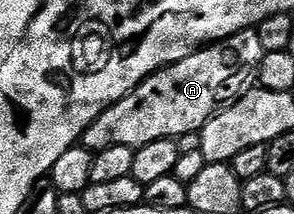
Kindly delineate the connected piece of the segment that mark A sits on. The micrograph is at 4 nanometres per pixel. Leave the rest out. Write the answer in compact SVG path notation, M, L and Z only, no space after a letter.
M247 28L192 52L189 58L145 78L129 95L105 109L85 130L82 147L94 153L109 150L109 146L137 149L149 146L149 142L175 140L190 132L202 132L205 122L220 108L234 104L256 87L263 54L261 38L255 28Z

